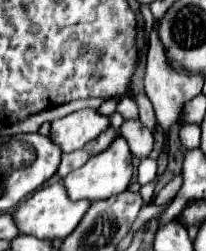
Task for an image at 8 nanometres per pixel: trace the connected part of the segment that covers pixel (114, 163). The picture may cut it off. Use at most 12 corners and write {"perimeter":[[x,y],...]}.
{"perimeter":[[120,137],[62,179],[72,201],[110,199],[128,187],[132,153]]}

